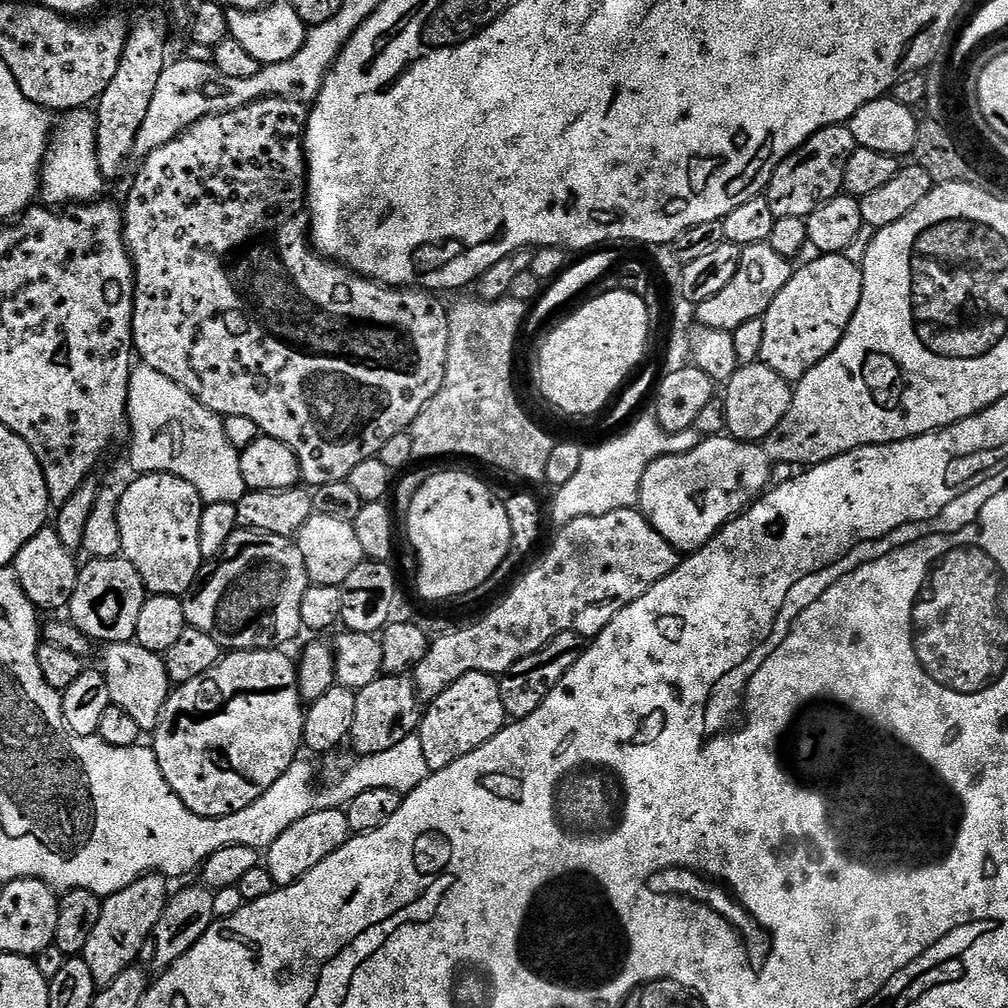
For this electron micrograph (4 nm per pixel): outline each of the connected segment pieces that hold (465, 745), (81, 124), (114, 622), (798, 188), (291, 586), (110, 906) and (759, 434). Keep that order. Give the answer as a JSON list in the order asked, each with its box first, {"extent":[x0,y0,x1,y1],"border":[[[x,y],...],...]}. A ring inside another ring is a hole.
[{"extent":[418,672,508,773],"border":[[[471,672],[458,678],[454,686],[438,694],[438,698],[423,709],[420,717],[418,735],[422,742],[422,750],[426,753],[429,773],[458,762],[458,758],[490,742],[494,734],[504,729],[508,719],[502,704],[500,681],[497,677],[487,676],[485,672]]]},{"extent":[42,110,106,206],"border":[[[77,110],[63,117],[64,125],[59,125],[51,137],[46,163],[42,169],[42,200],[48,206],[75,206],[97,199],[106,187],[100,172],[100,155],[96,152],[96,128],[98,120],[91,111]]]},{"extent":[66,559,146,645],"border":[[[89,559],[80,570],[80,584],[74,590],[72,600],[66,612],[71,623],[75,624],[89,640],[101,645],[130,644],[135,641],[138,630],[138,618],[142,615],[142,606],[146,599],[146,589],[138,570],[129,560]]]},{"extent":[766,124,857,218],"border":[[[843,124],[818,130],[796,152],[790,153],[774,170],[766,189],[770,210],[776,218],[807,218],[830,198],[841,195],[846,174],[846,162],[857,148],[854,134]]]},{"extent":[184,530,309,652],"border":[[[238,530],[224,548],[223,559],[215,565],[212,577],[205,579],[184,600],[184,613],[189,628],[210,634],[221,649],[234,652],[252,652],[256,648],[283,649],[299,632],[302,632],[303,596],[309,590],[306,562],[302,562],[300,547],[289,537],[251,530]]]},{"extent":[82,874,170,989],"border":[[[159,874],[139,876],[130,886],[126,886],[126,890],[116,892],[104,900],[102,918],[98,918],[98,926],[94,926],[94,934],[90,938],[90,942],[86,942],[86,950],[82,954],[86,966],[90,966],[90,974],[94,974],[97,989],[110,986],[110,982],[114,982],[114,978],[118,978],[124,970],[133,967],[139,961],[136,959],[139,958],[140,951],[143,948],[145,951],[146,945],[152,939],[153,930],[158,926],[158,918],[162,918],[168,905],[170,899],[168,884],[169,881]]]},{"extent":[722,362,793,446],"border":[[[755,362],[743,364],[730,378],[722,392],[724,409],[726,410],[727,435],[737,442],[752,446],[767,440],[768,435],[786,418],[786,410],[790,410],[793,385],[782,374],[770,370],[770,366]]]}]

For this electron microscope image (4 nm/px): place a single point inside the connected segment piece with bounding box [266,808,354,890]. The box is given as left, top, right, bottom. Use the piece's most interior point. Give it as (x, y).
(313, 839)

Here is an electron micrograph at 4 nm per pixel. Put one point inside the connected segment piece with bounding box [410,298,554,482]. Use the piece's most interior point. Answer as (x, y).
(477, 413)

